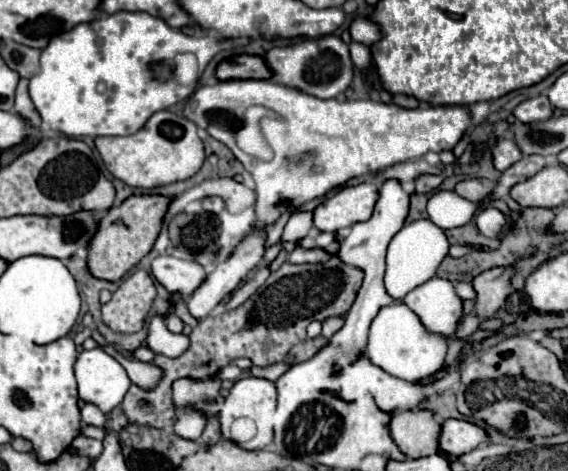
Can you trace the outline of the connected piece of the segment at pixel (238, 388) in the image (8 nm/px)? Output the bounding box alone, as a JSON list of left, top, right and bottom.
[217,377,277,449]

